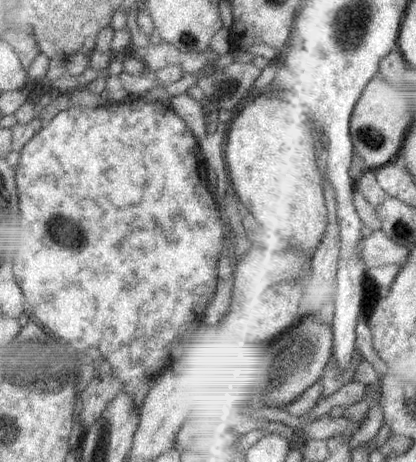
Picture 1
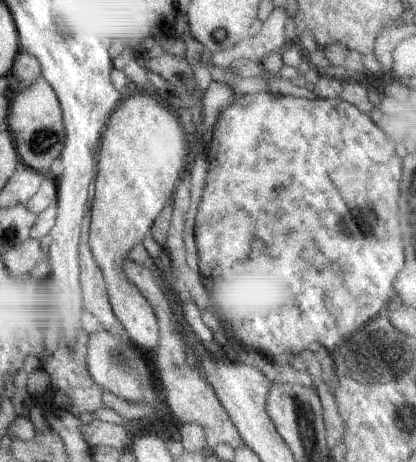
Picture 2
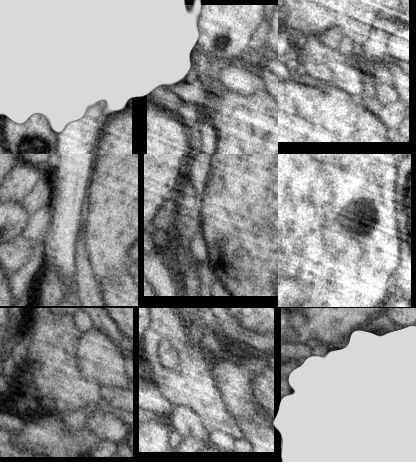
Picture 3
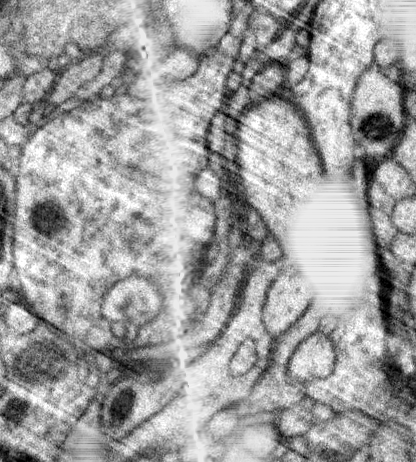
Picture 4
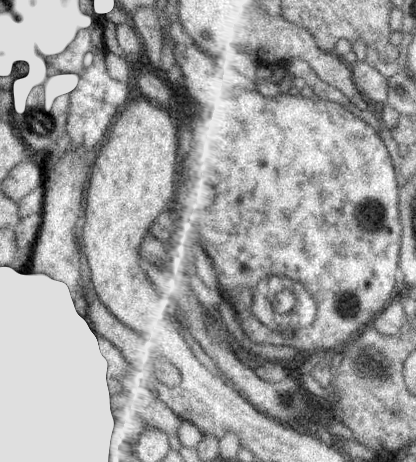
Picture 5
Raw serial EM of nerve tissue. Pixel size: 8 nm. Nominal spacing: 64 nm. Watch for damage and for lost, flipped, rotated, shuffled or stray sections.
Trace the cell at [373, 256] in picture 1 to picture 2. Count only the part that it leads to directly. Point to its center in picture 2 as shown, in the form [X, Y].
[22, 259]

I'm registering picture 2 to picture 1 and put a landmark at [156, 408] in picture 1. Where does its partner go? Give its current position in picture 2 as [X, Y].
[257, 402]

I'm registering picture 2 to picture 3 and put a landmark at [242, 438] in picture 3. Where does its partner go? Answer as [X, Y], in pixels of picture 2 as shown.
[246, 449]

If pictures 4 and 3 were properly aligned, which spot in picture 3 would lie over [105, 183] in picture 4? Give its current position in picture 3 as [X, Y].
[306, 176]

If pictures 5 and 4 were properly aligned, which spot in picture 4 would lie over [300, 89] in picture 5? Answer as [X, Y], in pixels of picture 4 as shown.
[115, 88]

